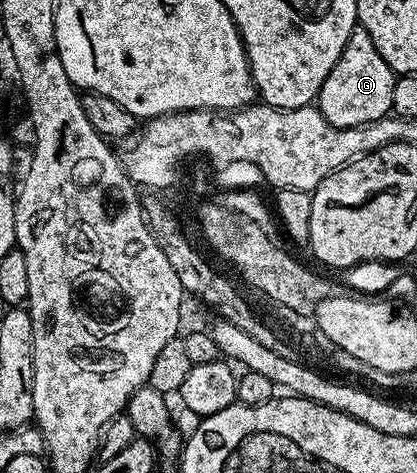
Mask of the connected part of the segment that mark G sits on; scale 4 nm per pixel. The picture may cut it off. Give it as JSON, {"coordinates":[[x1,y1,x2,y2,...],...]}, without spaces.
{"coordinates":[[355,25,348,36,348,44,344,44,344,52,340,52,340,60,328,72,328,80,320,88,316,105,328,124,340,128,352,128,360,124,368,124,372,120,387,117,392,111,392,88,395,73,388,64,384,64,384,56,376,52,376,44,372,44,372,36,364,32,364,28]]}

